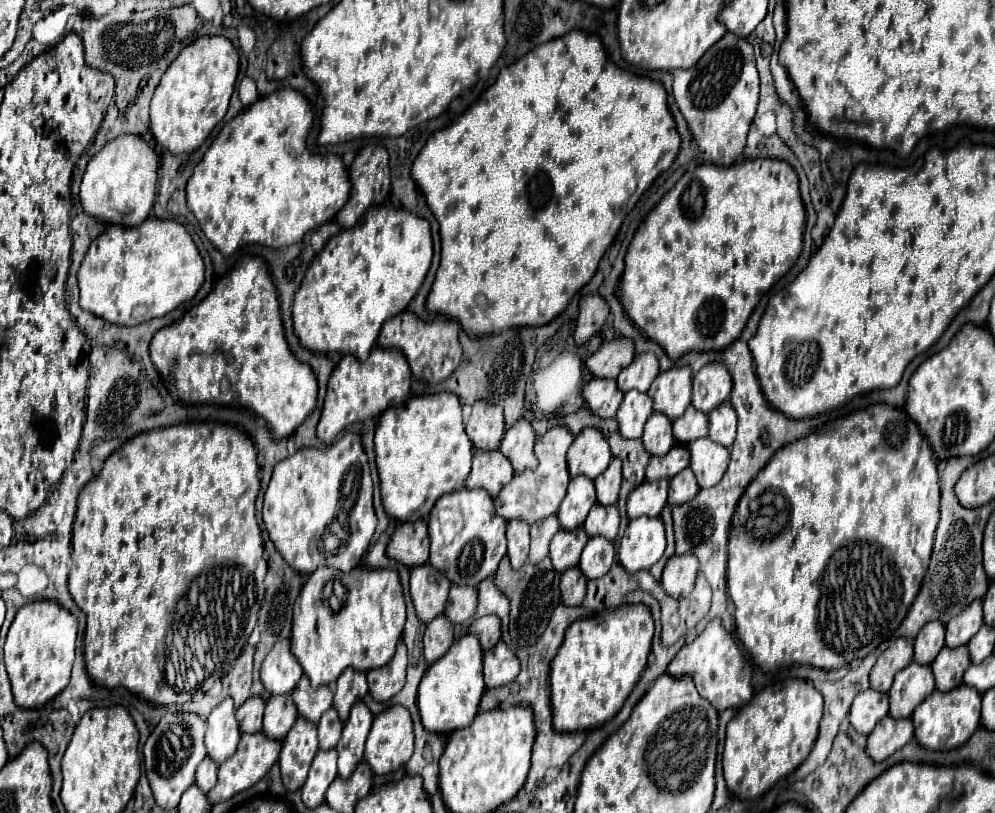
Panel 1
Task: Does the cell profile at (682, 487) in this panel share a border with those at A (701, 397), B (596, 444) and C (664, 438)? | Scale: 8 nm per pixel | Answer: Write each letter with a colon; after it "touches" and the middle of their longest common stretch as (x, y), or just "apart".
A: apart
B: apart
C: apart

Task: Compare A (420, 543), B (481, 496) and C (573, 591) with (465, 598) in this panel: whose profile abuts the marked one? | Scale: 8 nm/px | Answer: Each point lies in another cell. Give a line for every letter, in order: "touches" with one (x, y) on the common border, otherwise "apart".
A: apart
B: touches (464, 585)
C: apart

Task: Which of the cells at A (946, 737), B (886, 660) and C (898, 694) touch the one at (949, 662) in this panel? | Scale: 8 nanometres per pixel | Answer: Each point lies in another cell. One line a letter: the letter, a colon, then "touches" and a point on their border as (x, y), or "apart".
A: touches (949, 689)
B: apart
C: touches (933, 676)

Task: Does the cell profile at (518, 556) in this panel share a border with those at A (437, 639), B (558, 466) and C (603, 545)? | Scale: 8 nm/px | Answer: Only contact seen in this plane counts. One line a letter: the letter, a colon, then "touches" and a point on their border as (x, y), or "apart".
A: apart
B: touches (520, 519)
C: apart

